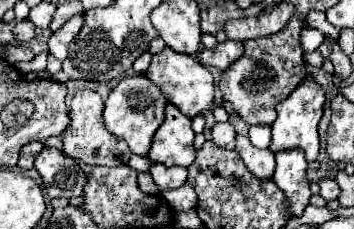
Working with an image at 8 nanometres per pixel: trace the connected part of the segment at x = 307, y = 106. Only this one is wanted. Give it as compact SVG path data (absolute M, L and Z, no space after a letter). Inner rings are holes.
M307 77L285 101L281 101L281 105L277 105L277 121L271 127L273 139L271 139L269 149L273 153L285 151L285 149L303 149L307 161L317 161L317 155L319 155L317 127L323 117L323 105L325 105L323 89L311 77Z

